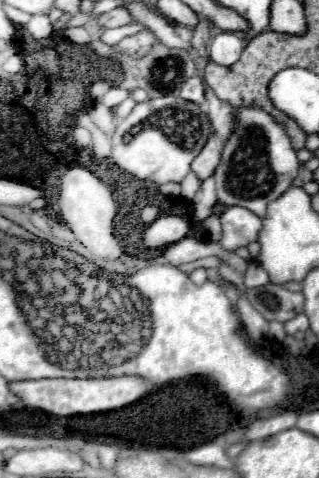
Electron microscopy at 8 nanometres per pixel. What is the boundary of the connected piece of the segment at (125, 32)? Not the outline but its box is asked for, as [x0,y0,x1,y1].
[102,25,146,43]

